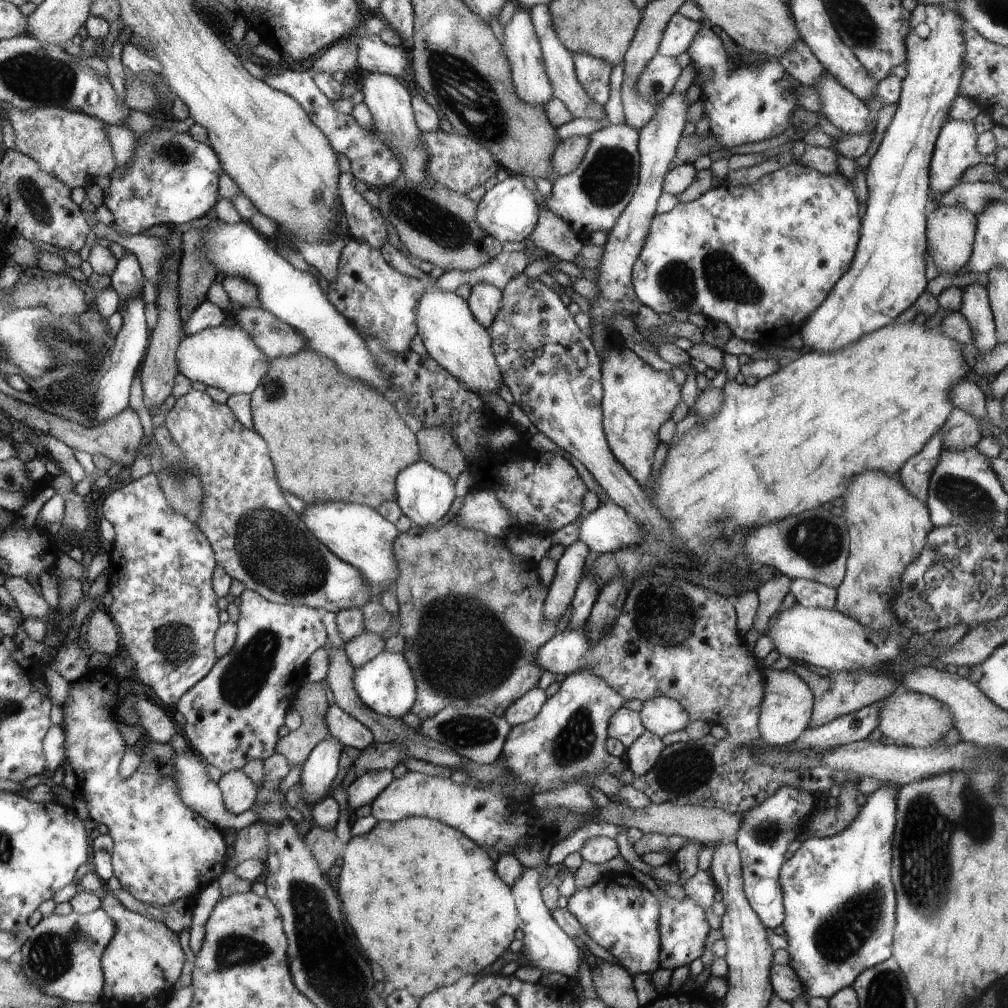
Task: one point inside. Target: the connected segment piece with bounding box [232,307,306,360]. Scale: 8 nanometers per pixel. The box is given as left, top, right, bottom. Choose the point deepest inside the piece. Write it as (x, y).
(276, 338)

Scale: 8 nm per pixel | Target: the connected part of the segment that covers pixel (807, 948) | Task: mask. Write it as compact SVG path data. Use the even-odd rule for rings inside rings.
M886 781L878 790L866 795L866 804L844 831L832 837L802 838L802 846L779 873L786 908L786 920L782 925L788 944L789 965L798 974L808 997L828 1000L844 988L852 987L866 970L893 957L898 894L895 893L891 868L898 824L897 801L901 790L898 783Z

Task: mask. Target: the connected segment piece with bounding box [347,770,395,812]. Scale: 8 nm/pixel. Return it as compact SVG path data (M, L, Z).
M372 770L364 772L350 784L347 793L347 804L351 812L360 806L372 803L395 780L390 770Z

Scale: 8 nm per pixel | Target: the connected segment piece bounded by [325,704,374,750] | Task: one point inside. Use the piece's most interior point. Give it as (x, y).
(350, 732)

